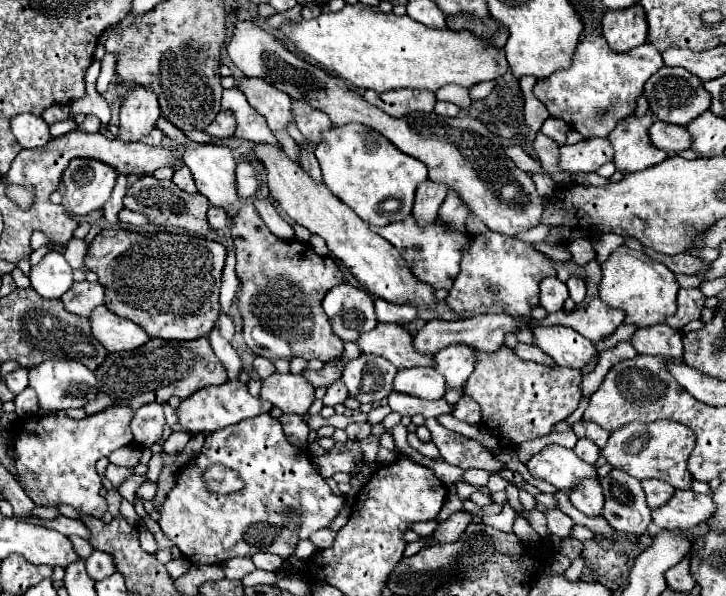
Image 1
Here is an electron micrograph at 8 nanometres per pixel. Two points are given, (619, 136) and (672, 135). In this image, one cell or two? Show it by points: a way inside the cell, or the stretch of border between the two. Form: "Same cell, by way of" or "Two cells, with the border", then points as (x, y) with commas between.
Two cells, with the border (656, 121), (649, 130), (651, 142), (657, 148), (660, 148), (661, 150), (666, 150), (669, 154)

